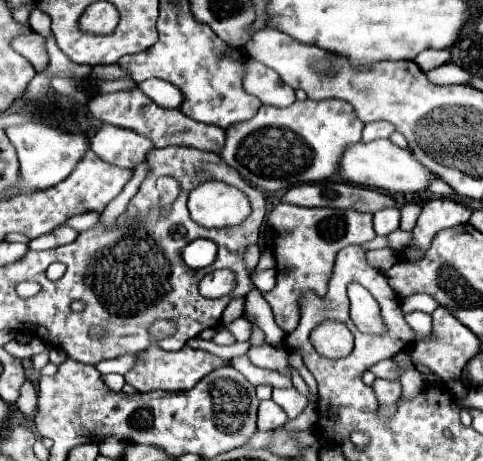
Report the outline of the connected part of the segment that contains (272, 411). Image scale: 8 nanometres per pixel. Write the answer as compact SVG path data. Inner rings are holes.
M263 400L259 404L259 412L257 412L257 430L267 432L273 428L279 428L287 422L287 414L271 400Z

